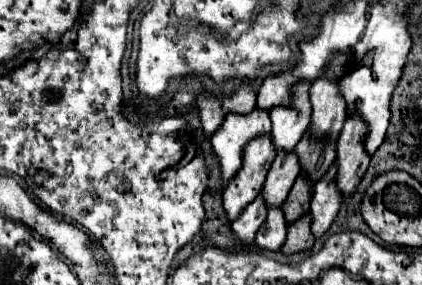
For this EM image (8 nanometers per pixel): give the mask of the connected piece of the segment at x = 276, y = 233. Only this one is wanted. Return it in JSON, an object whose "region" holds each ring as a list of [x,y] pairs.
{"region":[[[270,206],[268,208],[268,218],[266,224],[262,224],[262,228],[256,234],[256,246],[262,250],[280,250],[284,240],[286,240],[286,218],[282,212],[282,206]]]}

